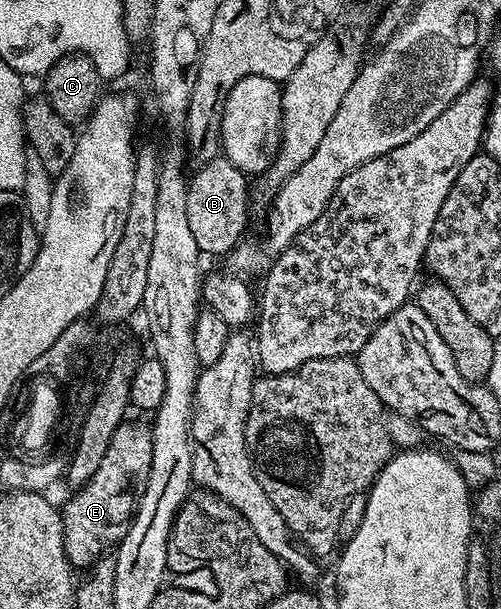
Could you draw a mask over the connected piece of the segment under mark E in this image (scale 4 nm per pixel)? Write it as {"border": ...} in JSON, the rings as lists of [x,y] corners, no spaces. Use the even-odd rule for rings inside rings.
{"border":[[[132,420],[125,421],[118,432],[114,432],[110,448],[106,448],[102,468],[98,468],[88,483],[75,491],[71,495],[72,499],[62,506],[64,551],[73,567],[91,567],[97,559],[120,545],[132,523],[140,492],[150,476],[151,463],[151,429],[147,425],[135,426]]]}

